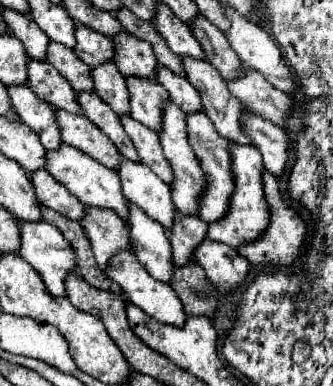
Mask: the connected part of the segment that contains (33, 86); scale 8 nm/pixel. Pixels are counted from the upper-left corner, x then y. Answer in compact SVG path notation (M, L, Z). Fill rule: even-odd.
M29 59L27 73L29 73L27 85L39 99L51 103L57 109L67 107L65 111L69 111L69 113L81 113L81 107L75 101L73 87L69 87L69 83L61 77L59 71L53 69L53 65L49 65L47 61Z

